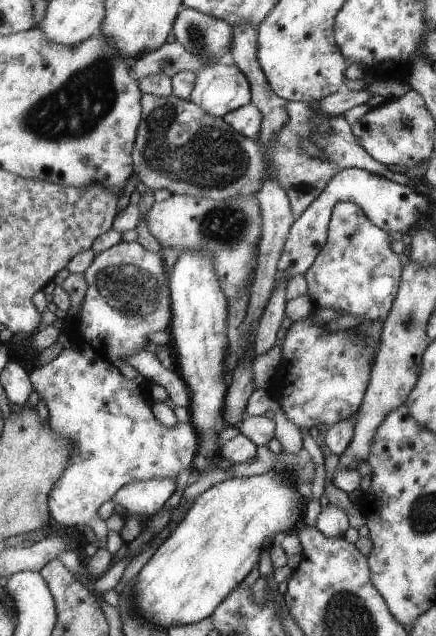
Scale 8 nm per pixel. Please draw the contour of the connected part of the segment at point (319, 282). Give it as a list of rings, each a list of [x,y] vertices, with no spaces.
[[[348,201],[337,202],[331,210],[324,244],[312,264],[303,272],[310,302],[316,308],[334,307],[347,314],[360,316],[361,322],[385,318],[396,296],[402,269],[399,256],[390,249],[391,241],[388,233],[374,226],[361,208]]]

